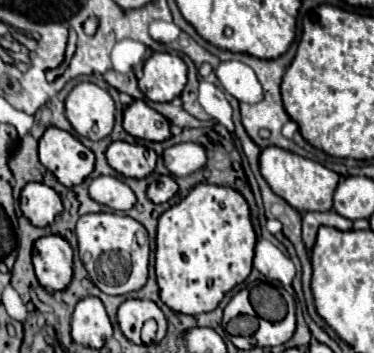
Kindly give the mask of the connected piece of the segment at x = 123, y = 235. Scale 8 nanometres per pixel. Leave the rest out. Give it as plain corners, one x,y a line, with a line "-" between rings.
116,212
84,214
76,224
76,236
80,260
84,262
90,280
104,294
128,294
146,284
150,244
148,232
140,222

